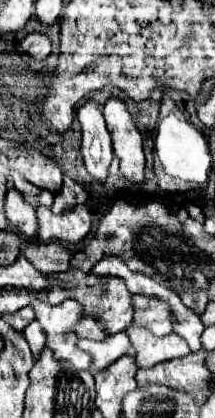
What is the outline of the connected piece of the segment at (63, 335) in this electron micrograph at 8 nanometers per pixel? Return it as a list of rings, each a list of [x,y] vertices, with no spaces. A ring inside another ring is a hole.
[[[34,300],[32,306],[34,306],[34,310],[36,310],[36,320],[40,322],[40,326],[42,326],[44,334],[46,334],[46,346],[52,348],[54,358],[56,358],[56,360],[68,360],[68,362],[72,362],[76,368],[90,368],[92,356],[76,346],[78,336],[76,336],[74,330],[72,330],[72,328],[80,322],[80,318],[84,318],[84,308],[82,308],[82,304],[76,302],[76,300],[64,300],[64,302],[58,304],[58,306],[50,306],[50,304],[42,302],[42,300]]]

